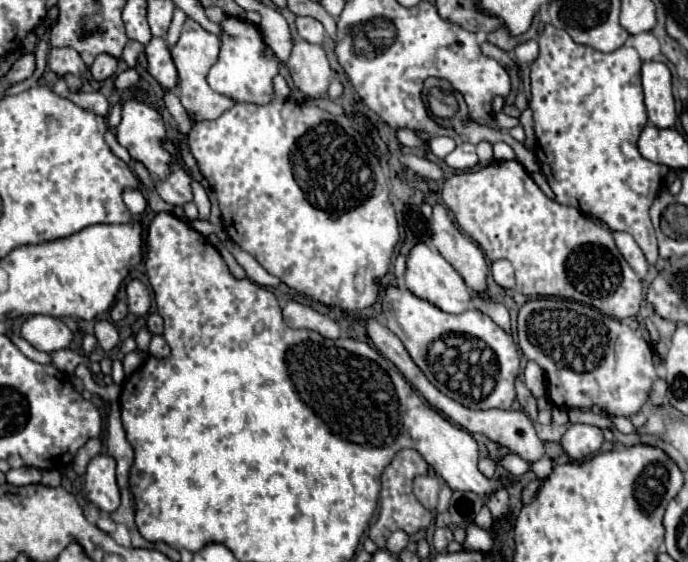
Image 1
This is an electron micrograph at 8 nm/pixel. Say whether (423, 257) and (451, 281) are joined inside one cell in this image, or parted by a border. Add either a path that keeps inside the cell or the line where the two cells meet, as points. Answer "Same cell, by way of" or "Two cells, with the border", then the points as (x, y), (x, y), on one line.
Same cell, by way of (436, 269)

